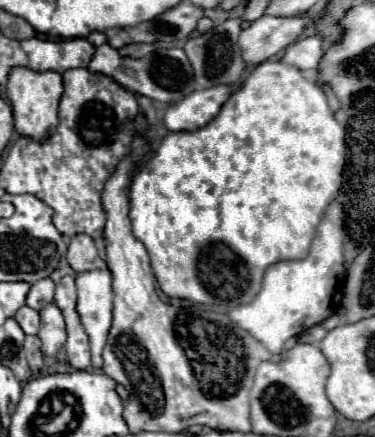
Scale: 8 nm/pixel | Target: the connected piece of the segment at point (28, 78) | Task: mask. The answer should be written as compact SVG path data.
M15 66L7 76L7 98L13 108L15 128L21 136L47 140L57 128L57 108L63 94L63 78L55 72L35 72L25 66Z

